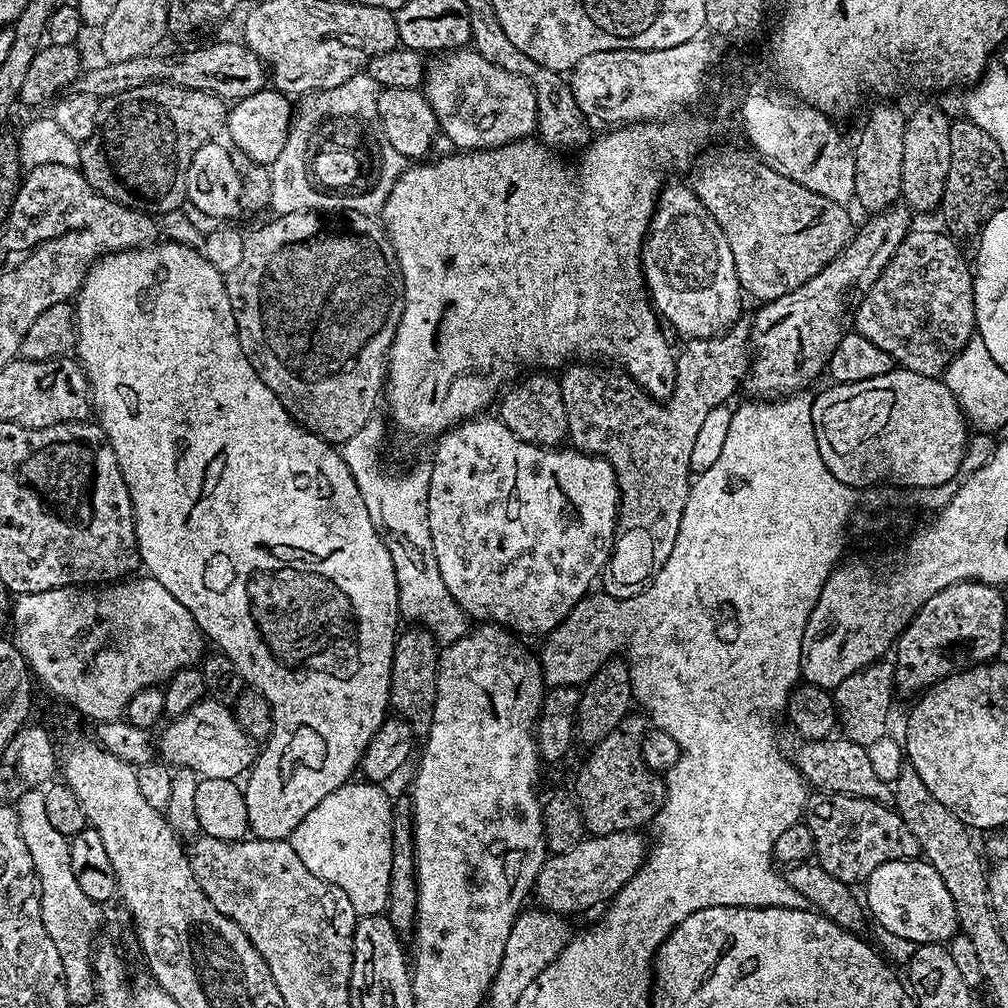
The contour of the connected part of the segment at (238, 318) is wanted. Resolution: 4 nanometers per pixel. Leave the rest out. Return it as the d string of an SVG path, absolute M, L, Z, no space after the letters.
M286 212L277 215L276 220L264 224L261 228L250 231L244 237L242 246L242 262L234 266L234 270L226 273L224 285L230 298L230 306L234 310L234 322L238 342L242 346L242 354L254 366L258 378L274 390L278 402L291 414L293 420L300 424L308 432L312 432L318 438L328 441L333 446L342 446L366 422L373 419L376 408L376 395L381 395L382 385L386 380L386 353L389 344L392 343L392 335L396 333L396 326L400 321L400 310L404 307L404 283L400 277L398 258L394 254L392 244L388 241L388 233L379 223L376 224L367 212Z

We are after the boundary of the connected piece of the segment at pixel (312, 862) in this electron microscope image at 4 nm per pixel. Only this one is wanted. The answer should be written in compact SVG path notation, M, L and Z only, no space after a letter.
M349 782L344 784L338 790L334 790L334 794L326 794L326 798L322 798L322 802L318 802L318 806L314 806L314 810L310 810L310 814L306 814L306 818L302 818L300 825L292 831L291 842L294 850L298 854L298 858L302 858L302 862L306 866L306 870L310 870L310 874L318 874L318 878L322 878L326 882L330 882L334 886L338 886L342 890L346 890L346 898L350 898L350 902L354 906L357 917L361 916L379 916L387 909L388 891L390 890L390 870L392 869L392 818L394 815L393 801L388 801L388 796L383 792L381 785L376 782Z

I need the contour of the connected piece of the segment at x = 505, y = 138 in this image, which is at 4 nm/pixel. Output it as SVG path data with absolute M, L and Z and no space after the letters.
M471 47L433 55L426 64L422 91L434 110L442 136L457 149L497 148L536 132L536 99L530 82L502 70L502 66L494 66L494 62L486 62Z

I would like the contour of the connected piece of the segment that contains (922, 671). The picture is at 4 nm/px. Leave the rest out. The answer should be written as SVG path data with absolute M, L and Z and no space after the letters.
M963 580L954 586L946 586L934 598L927 600L916 617L905 626L895 645L895 687L904 692L927 690L941 678L971 664L982 664L997 659L1004 644L1004 596L995 584L983 584L980 580Z

